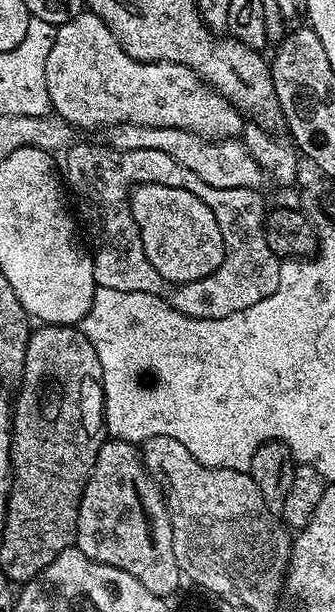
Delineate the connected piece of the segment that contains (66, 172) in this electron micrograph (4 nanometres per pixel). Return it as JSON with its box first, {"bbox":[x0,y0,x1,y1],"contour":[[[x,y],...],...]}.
{"bbox":[61,143,280,320],"contour":[[[72,143],[71,147],[62,153],[63,168],[61,164],[61,180],[71,191],[70,203],[73,205],[74,215],[80,225],[87,224],[87,236],[91,239],[89,245],[91,261],[93,262],[93,274],[98,287],[109,290],[125,290],[126,292],[154,292],[158,293],[161,287],[159,272],[145,258],[142,250],[137,250],[137,233],[135,223],[131,217],[131,206],[129,203],[129,189],[140,184],[160,184],[170,188],[189,190],[217,218],[217,226],[221,226],[223,244],[227,248],[223,255],[221,266],[213,274],[209,274],[200,280],[194,280],[188,284],[177,284],[170,289],[169,303],[181,314],[196,316],[202,320],[213,318],[225,318],[237,310],[245,310],[245,306],[253,306],[253,302],[261,302],[273,294],[279,285],[280,257],[269,250],[269,242],[265,242],[265,230],[263,222],[265,219],[265,207],[260,193],[253,188],[218,188],[209,186],[209,182],[201,182],[193,170],[185,170],[181,162],[173,162],[169,154],[162,150],[125,150],[112,148],[106,143],[103,144],[79,144]]]}

